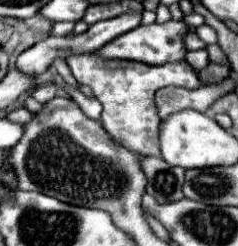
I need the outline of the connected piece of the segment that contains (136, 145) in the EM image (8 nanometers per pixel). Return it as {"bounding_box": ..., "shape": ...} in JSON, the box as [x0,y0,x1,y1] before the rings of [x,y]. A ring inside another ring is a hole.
{"bounding_box":[66,52,200,155],"shape":[[[94,52],[72,55],[66,59],[70,65],[72,75],[80,85],[86,85],[92,89],[94,97],[104,105],[102,111],[102,127],[112,139],[140,155],[160,155],[158,147],[158,127],[160,119],[156,115],[154,105],[154,93],[162,87],[184,87],[193,89],[200,86],[200,80],[194,70],[186,61],[174,61],[164,63],[158,67],[136,63],[126,60],[104,60]]]}

